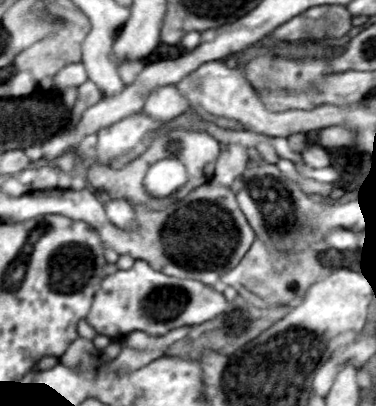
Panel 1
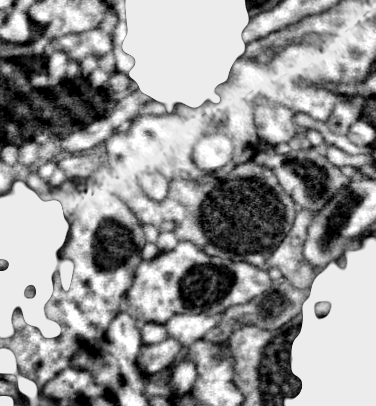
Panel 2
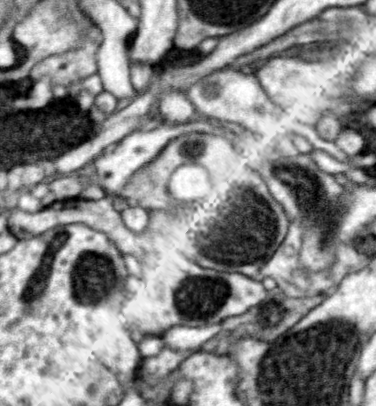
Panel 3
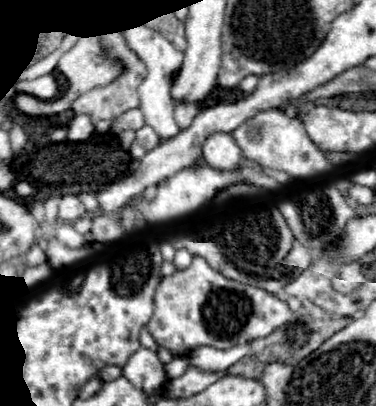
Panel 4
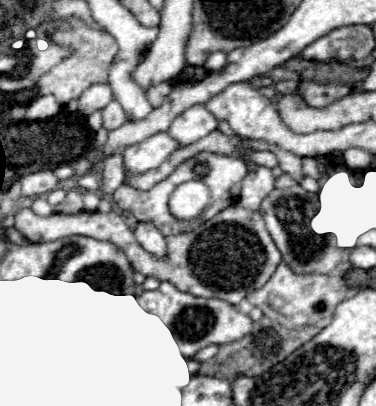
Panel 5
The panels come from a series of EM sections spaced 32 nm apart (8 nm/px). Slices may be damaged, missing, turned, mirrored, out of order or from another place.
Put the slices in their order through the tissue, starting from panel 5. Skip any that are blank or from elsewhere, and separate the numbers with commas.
5, 1, 4, 3, 2

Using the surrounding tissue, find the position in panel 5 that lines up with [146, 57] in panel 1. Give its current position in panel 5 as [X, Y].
[173, 77]

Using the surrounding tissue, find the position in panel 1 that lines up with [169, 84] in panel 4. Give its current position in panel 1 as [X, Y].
[112, 39]

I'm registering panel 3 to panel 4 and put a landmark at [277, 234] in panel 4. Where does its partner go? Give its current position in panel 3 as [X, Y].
[274, 224]

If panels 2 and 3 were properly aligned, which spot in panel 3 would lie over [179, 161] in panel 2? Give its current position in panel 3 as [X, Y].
[157, 191]

